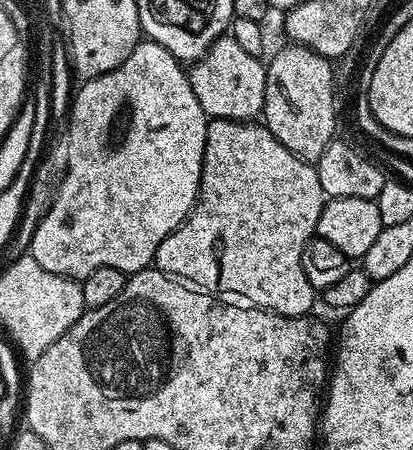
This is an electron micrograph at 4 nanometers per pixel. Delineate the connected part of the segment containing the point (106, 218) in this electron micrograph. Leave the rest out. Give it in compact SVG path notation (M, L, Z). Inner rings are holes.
M149 40L139 41L138 46L130 53L128 60L112 72L104 72L95 78L85 79L81 83L78 95L74 98L74 107L70 110L70 135L66 138L66 175L58 186L58 195L50 206L50 211L38 222L34 235L30 238L29 257L40 264L40 268L48 268L48 272L59 274L65 278L81 280L87 278L96 268L116 268L129 276L138 270L147 269L153 263L156 252L169 234L190 215L194 203L198 200L198 189L202 179L202 161L204 160L204 144L206 143L206 127L208 119L204 108L200 108L200 100L196 100L196 92L192 92L189 73L183 63L168 52L160 44Z

